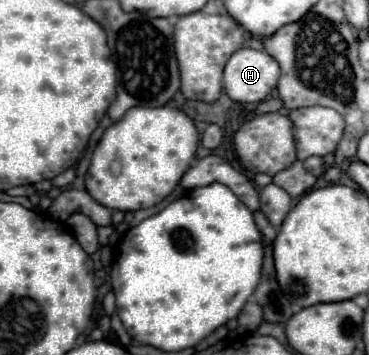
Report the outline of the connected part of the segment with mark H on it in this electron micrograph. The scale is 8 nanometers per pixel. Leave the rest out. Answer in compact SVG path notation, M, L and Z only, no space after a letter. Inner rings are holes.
M242 47L224 67L224 91L238 103L260 103L278 83L280 65L266 51Z

